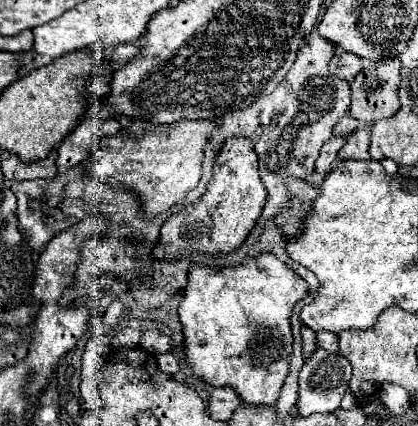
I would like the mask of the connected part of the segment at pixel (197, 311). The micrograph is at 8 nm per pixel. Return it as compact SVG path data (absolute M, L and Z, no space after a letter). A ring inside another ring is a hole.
M262 251L258 257L250 257L250 259L244 259L242 263L238 265L228 265L228 267L220 267L220 269L214 269L214 267L208 267L204 263L190 263L190 269L188 269L188 285L184 289L184 297L180 301L180 307L178 307L178 315L180 315L180 321L184 325L184 337L186 337L186 361L188 365L192 367L194 375L196 377L202 377L206 383L214 385L214 387L222 387L222 385L232 385L238 395L242 397L244 403L252 403L252 405L272 405L278 401L278 391L288 375L288 363L290 363L290 355L292 355L292 329L290 329L290 315L292 315L292 309L294 305L308 295L308 283L296 275L286 263L282 263L278 257L270 255L268 251Z

